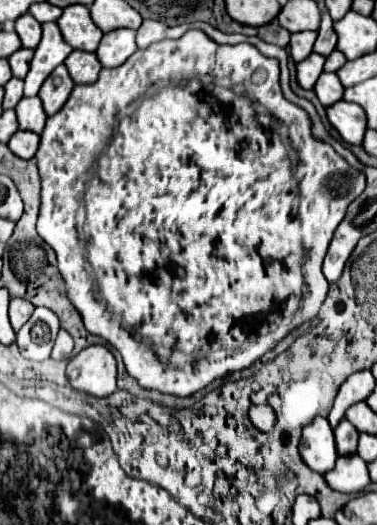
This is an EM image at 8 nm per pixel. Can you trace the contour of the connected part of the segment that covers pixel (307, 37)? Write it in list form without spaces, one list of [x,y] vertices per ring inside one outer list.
[[[314,30],[292,34],[292,38],[290,38],[290,54],[292,54],[292,58],[296,62],[302,62],[306,56],[312,54],[316,36],[318,36],[318,32],[314,32]]]

